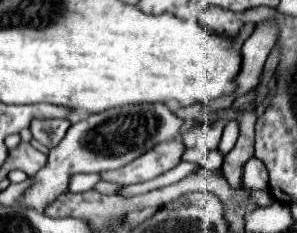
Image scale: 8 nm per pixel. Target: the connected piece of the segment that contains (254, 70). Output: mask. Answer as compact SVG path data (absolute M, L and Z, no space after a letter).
M264 26L264 28L256 28L252 32L252 36L244 42L242 46L242 66L240 66L240 74L236 78L236 94L228 94L228 98L216 98L208 104L210 110L220 110L220 108L230 108L234 100L238 100L240 96L248 94L252 88L256 88L258 78L262 74L262 66L270 54L270 50L276 44L276 28Z

